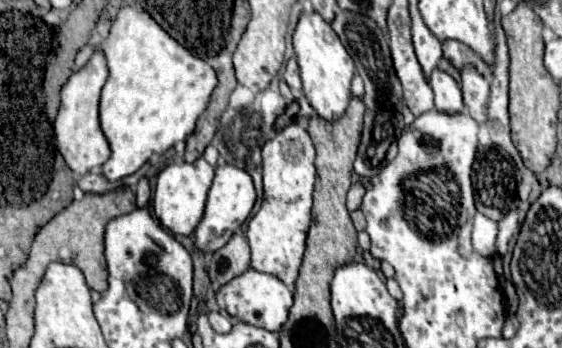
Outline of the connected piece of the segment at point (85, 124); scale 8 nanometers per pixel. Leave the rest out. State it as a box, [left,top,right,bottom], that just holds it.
[55,50,111,174]

